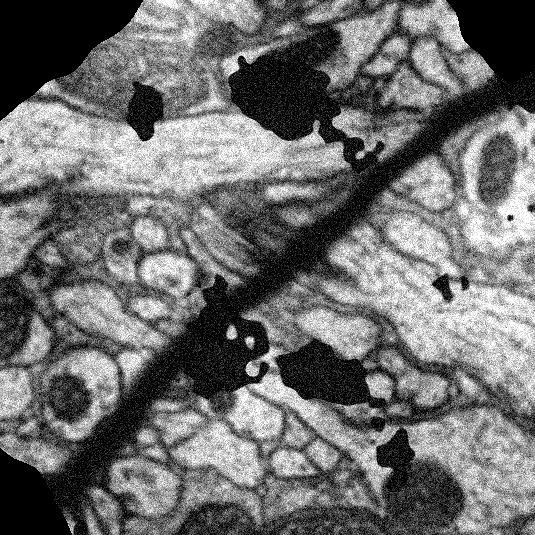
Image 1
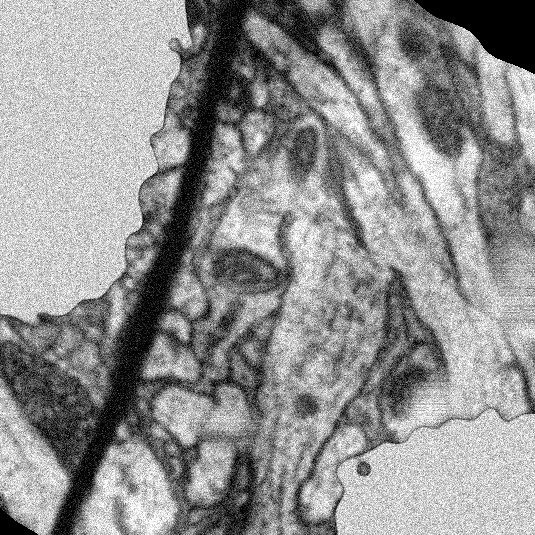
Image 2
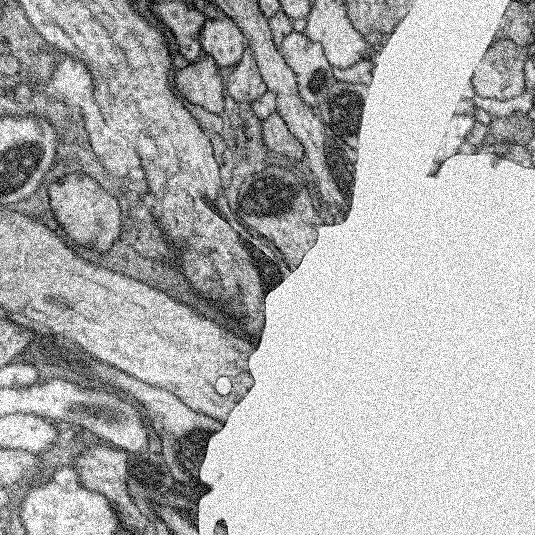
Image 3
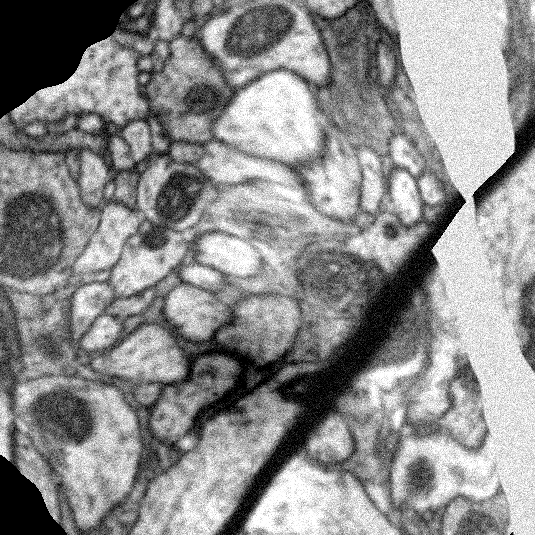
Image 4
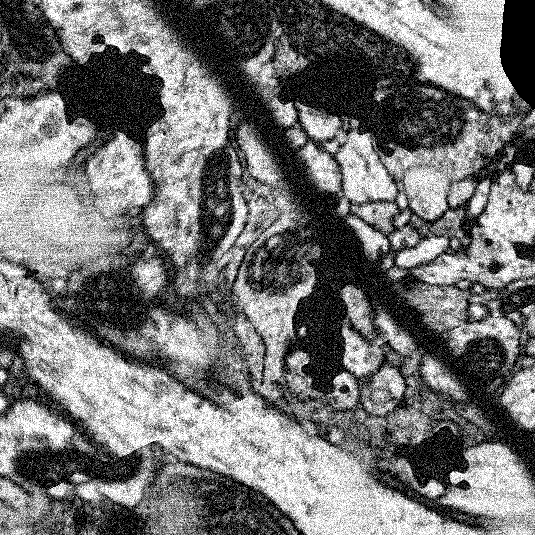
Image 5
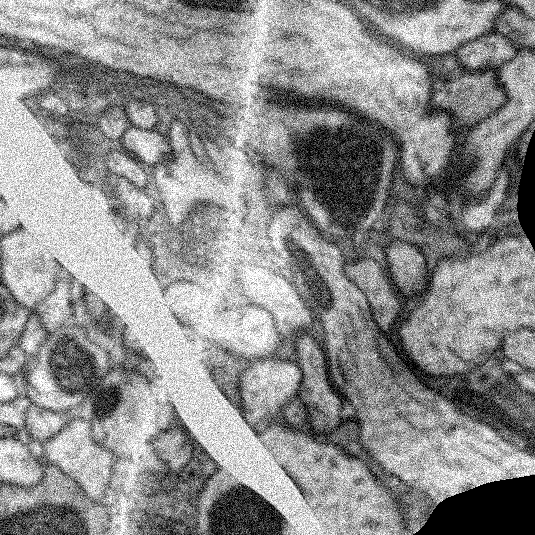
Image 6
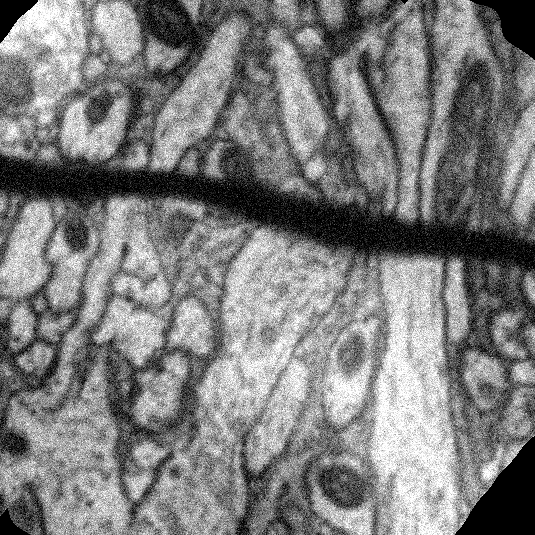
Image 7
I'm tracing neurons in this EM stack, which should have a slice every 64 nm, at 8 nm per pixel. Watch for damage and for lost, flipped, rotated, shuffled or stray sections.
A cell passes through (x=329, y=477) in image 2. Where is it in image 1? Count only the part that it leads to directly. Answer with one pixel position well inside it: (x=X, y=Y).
(x=412, y=237)

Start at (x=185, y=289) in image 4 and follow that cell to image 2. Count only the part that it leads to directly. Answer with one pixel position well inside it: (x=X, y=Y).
(x=169, y=357)

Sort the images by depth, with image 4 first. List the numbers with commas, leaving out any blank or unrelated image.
4, 6, 5, 1, 3, 7, 2

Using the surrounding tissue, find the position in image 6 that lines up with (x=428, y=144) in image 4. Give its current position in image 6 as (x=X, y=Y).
(x=102, y=96)

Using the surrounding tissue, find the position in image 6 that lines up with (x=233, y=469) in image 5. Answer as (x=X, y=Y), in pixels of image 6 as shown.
(x=242, y=19)

